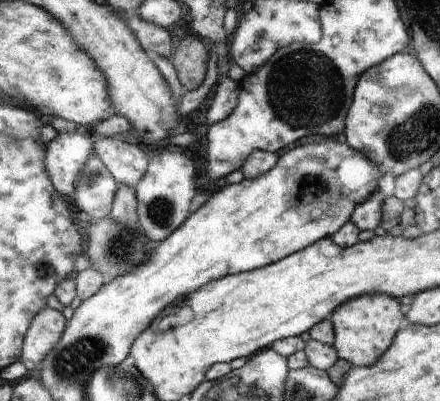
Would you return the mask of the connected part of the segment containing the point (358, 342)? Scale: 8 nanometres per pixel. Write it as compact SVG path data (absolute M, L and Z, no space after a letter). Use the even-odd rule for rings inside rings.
M367 293L346 301L329 317L334 328L333 348L339 359L350 362L353 367L371 366L392 345L394 336L409 326L408 318L401 314L399 302L395 298Z

